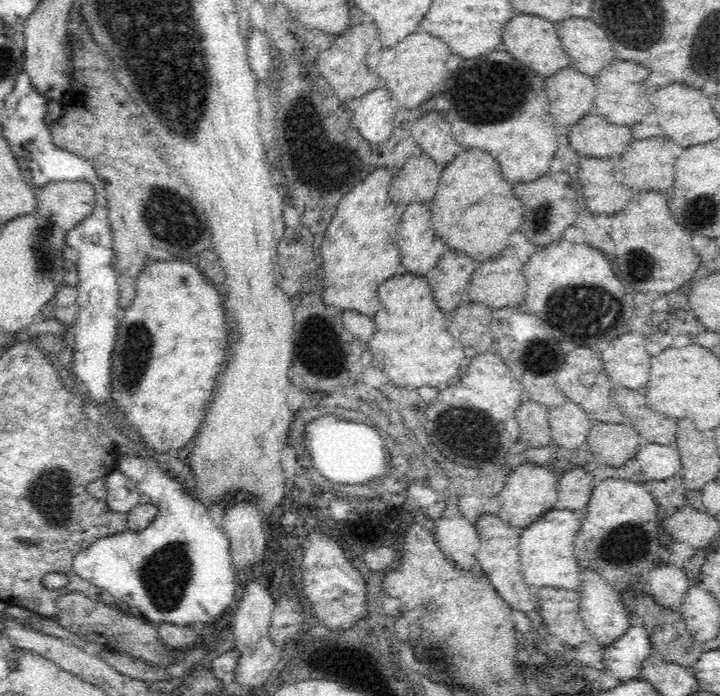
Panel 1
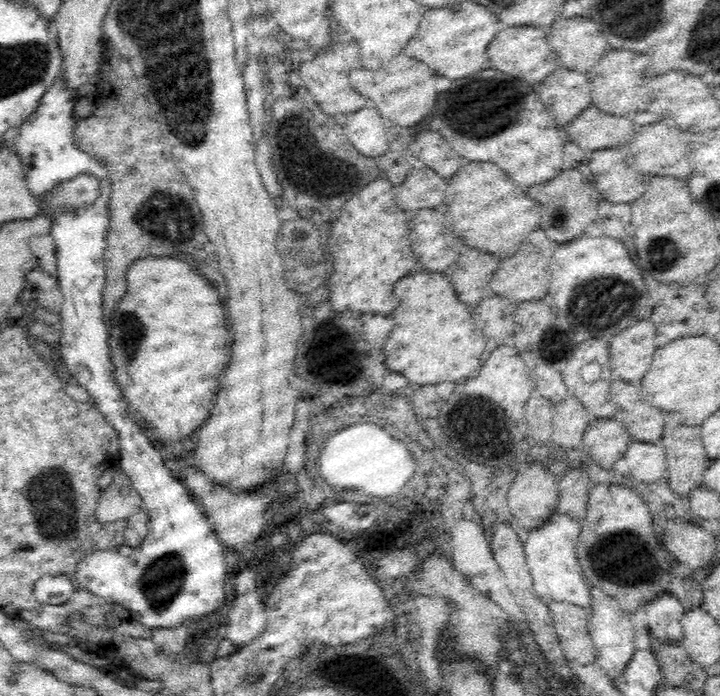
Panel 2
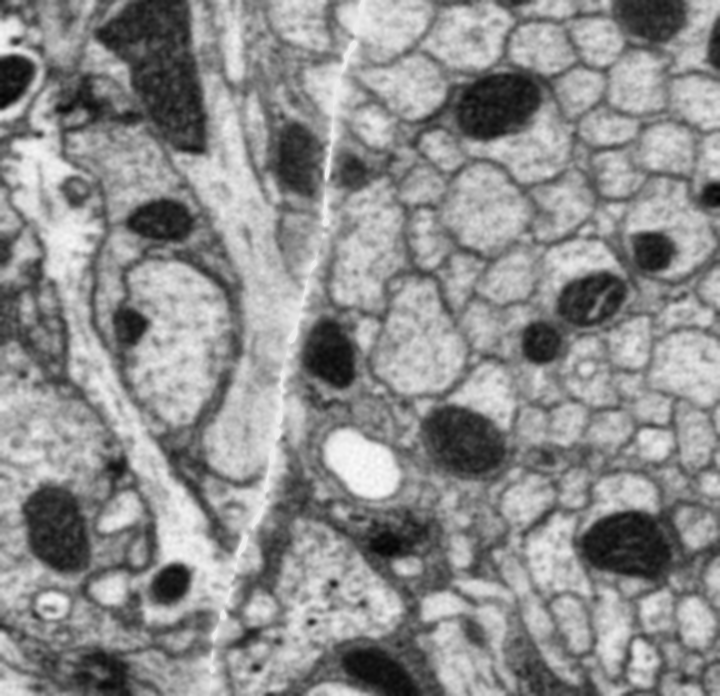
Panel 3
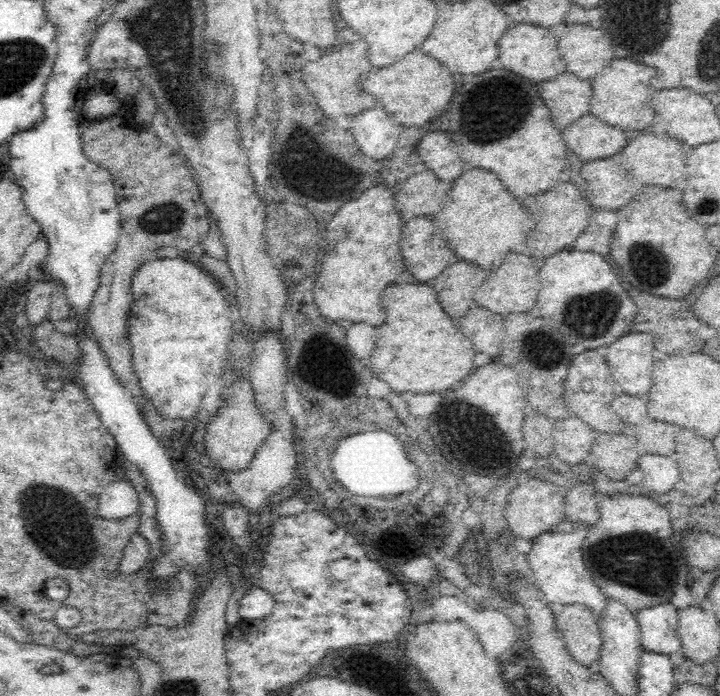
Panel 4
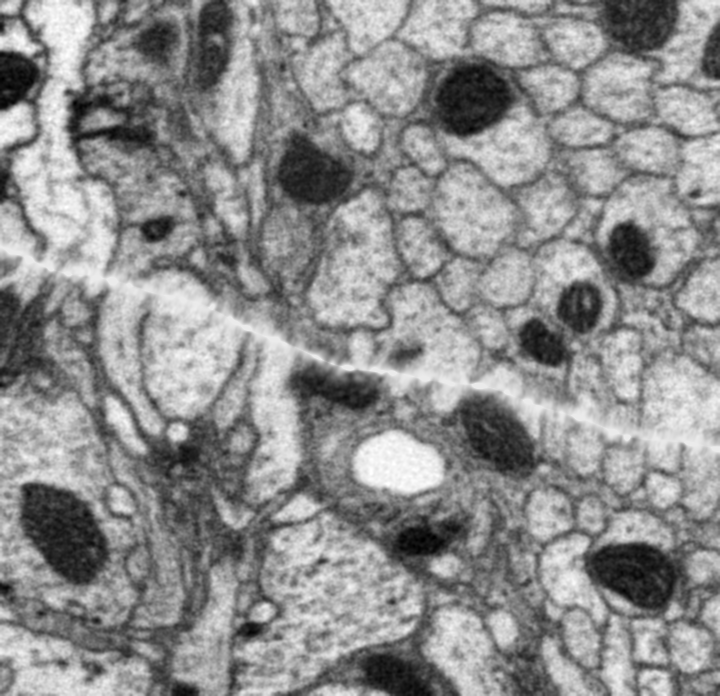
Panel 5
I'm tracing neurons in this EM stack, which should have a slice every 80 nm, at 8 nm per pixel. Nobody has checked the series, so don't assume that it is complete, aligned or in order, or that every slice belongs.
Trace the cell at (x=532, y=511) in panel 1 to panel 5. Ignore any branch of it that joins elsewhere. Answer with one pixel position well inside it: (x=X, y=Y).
(x=548, y=514)

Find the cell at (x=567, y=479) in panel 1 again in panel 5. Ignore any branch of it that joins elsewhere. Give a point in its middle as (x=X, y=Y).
(x=590, y=518)

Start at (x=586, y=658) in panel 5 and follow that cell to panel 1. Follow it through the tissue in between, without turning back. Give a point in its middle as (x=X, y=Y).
(x=560, y=607)

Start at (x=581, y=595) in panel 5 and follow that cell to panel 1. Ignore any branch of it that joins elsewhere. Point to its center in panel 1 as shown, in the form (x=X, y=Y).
(x=549, y=562)

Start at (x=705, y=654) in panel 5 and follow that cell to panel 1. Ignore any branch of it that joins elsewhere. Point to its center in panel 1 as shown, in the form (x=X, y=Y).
(x=702, y=613)

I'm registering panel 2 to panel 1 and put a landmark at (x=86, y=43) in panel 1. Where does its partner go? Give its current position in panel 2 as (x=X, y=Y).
(x=114, y=46)

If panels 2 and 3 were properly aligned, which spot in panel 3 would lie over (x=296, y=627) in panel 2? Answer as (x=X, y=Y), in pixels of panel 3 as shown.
(x=310, y=616)

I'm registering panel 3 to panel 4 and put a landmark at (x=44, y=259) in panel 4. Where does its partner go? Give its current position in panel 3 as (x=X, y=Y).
(x=32, y=259)

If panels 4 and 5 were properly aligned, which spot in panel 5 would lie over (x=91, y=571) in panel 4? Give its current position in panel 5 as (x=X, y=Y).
(x=95, y=567)

